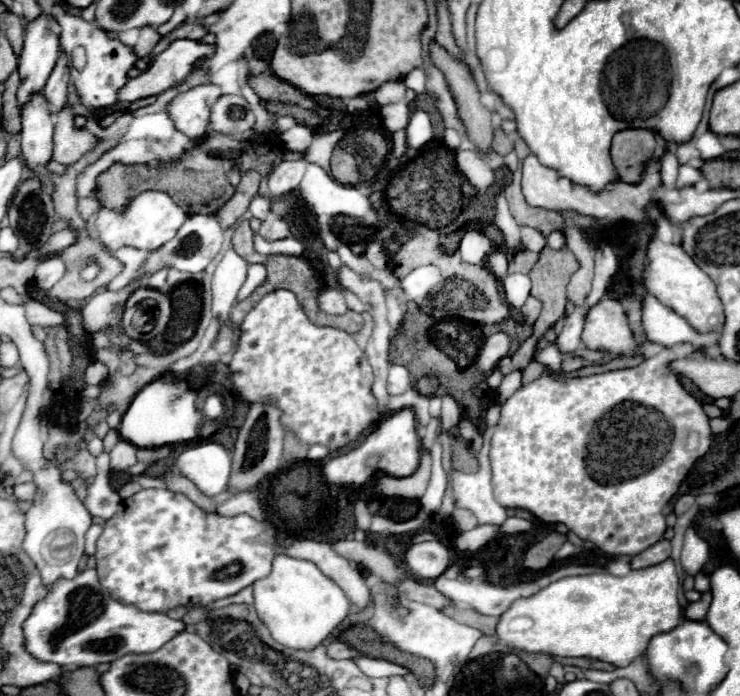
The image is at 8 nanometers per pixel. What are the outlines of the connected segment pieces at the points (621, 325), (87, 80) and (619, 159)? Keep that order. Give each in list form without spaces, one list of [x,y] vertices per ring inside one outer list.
[[[603,298],[595,308],[589,308],[583,328],[583,344],[589,350],[609,352],[615,356],[633,354],[637,350],[627,314],[617,300]]]
[[[55,4],[51,8],[51,14],[55,16],[57,24],[61,26],[61,50],[71,58],[71,52],[75,46],[83,46],[87,54],[87,66],[83,70],[77,70],[71,66],[71,76],[75,80],[77,94],[81,96],[81,102],[87,108],[109,108],[117,104],[117,90],[127,84],[129,76],[127,72],[135,66],[137,56],[133,50],[119,40],[107,38],[107,34],[101,28],[93,28],[89,22],[85,22],[81,16],[65,12],[61,4]]]
[[[621,130],[611,146],[613,164],[627,184],[637,184],[649,160],[659,158],[655,134],[649,130]]]

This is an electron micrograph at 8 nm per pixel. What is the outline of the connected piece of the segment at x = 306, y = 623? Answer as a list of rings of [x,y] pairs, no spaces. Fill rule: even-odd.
[[[277,554],[271,574],[253,584],[253,598],[259,620],[269,628],[273,640],[287,648],[313,650],[349,616],[345,592],[315,564],[287,554]]]

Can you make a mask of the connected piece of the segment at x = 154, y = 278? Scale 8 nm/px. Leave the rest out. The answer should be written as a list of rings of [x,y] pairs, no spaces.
[[[162,269],[150,277],[149,287],[169,294],[169,290],[171,289],[166,287],[166,269]]]

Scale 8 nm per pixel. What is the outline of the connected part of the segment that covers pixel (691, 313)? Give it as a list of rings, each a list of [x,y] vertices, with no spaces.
[[[653,236],[647,244],[647,260],[649,264],[643,274],[643,284],[661,304],[679,312],[679,316],[683,316],[701,334],[723,328],[723,304],[717,296],[713,280],[691,260],[691,256],[687,256],[687,252],[683,252],[679,244],[663,244],[657,236]]]

